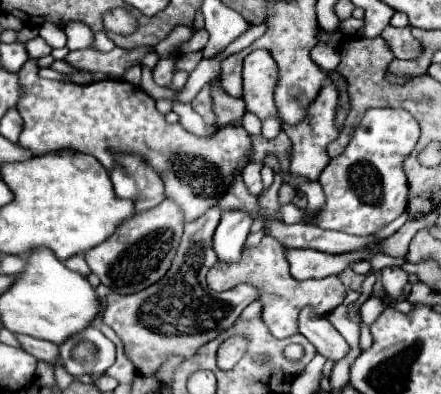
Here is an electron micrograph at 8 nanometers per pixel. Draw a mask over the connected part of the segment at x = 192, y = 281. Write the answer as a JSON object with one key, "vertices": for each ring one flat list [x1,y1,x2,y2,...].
{"vertices":[[211,206,203,216,185,224,185,232,181,238,181,246,173,258,171,270,157,284,133,294,133,296,117,296,109,294,105,298,107,308,103,312,103,322,111,326,125,346,125,356,135,364,137,372,145,376,153,376,157,368,161,368,167,350,165,338,177,334,195,332,189,340,169,340,169,356,193,356,201,344,217,338,225,328,241,316,241,312,255,300,259,300,259,288,241,284,235,290,215,292,205,284,207,270,215,264,213,252,213,232,219,224,221,210,219,206]]}

